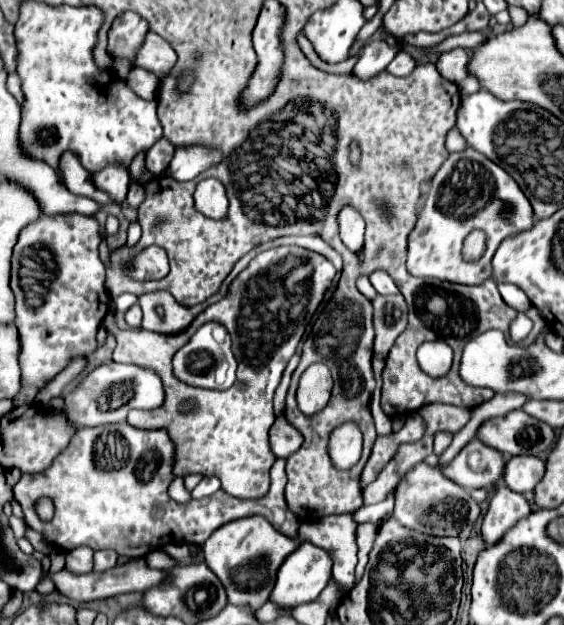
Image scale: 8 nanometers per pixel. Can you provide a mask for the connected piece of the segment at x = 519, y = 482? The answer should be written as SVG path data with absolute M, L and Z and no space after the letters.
M511 456L505 462L503 480L515 492L533 490L545 472L545 462L537 456Z

